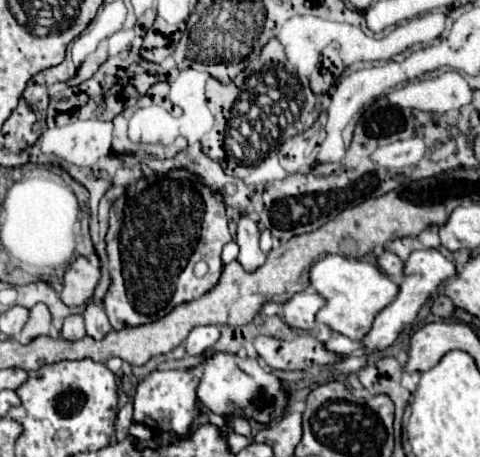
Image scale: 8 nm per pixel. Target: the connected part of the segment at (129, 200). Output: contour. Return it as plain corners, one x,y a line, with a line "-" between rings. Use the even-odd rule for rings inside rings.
174,169
166,175
142,177
140,181
128,185
124,195
118,197
110,209
110,227
106,235
112,283
104,299
106,301
104,309
112,327
122,329
126,325
152,323
164,317
166,313
170,313
176,305
202,297
218,283
224,267
220,253
222,253
222,247
230,241
232,241
232,235
228,231
224,201
218,199
200,181
196,173
190,173
188,177
178,177
178,169
-
198,261
208,263
208,273
202,279
194,275
194,265

